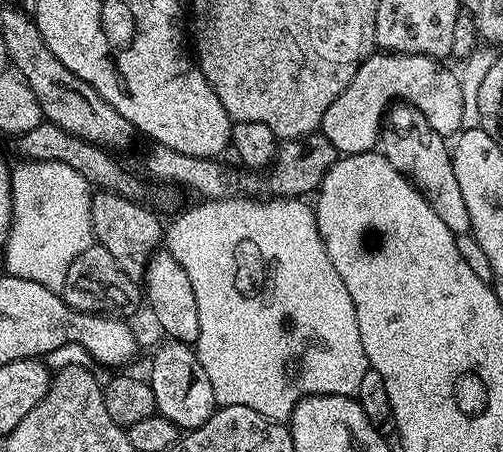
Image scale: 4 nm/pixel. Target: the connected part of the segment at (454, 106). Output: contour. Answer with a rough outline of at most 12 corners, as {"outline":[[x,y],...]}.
{"outline":[[400,57],[401,78],[359,68],[320,133],[342,155],[372,151],[397,97],[444,138],[462,128],[458,73]]}

